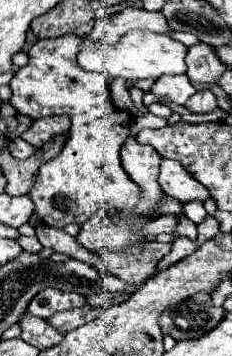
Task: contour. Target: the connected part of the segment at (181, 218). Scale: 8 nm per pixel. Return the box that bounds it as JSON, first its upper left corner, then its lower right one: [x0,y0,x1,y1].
[174,214,196,240]

